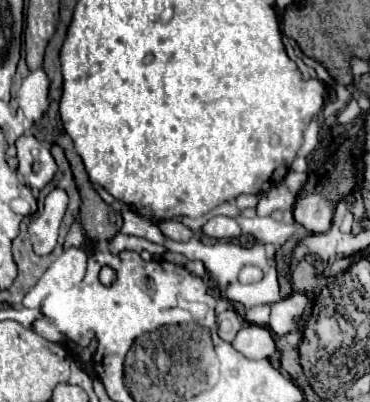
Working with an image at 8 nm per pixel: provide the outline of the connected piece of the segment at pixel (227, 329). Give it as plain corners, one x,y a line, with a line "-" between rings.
225,310
217,316
217,324
219,324
219,336
225,342
231,342
237,336
237,332
241,330
243,320
237,316
235,310

